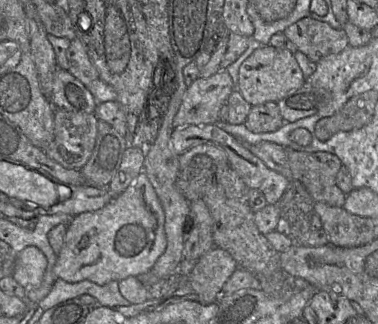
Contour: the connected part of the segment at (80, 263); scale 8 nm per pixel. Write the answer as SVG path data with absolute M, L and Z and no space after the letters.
M140 172L135 180L103 208L75 216L67 226L64 243L57 255L53 273L56 279L69 283L89 280L98 285L121 281L130 276L140 277L149 272L166 249L165 215L158 196L146 173Z

